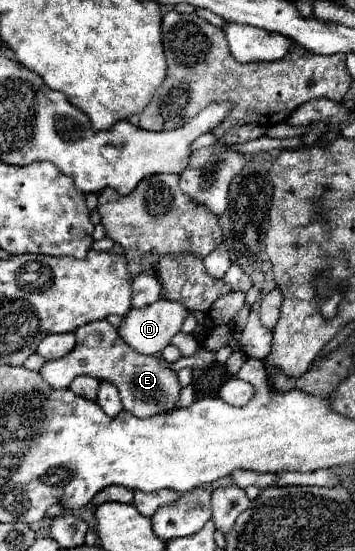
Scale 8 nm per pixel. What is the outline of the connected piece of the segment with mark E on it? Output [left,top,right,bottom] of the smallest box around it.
[40,319,180,417]

